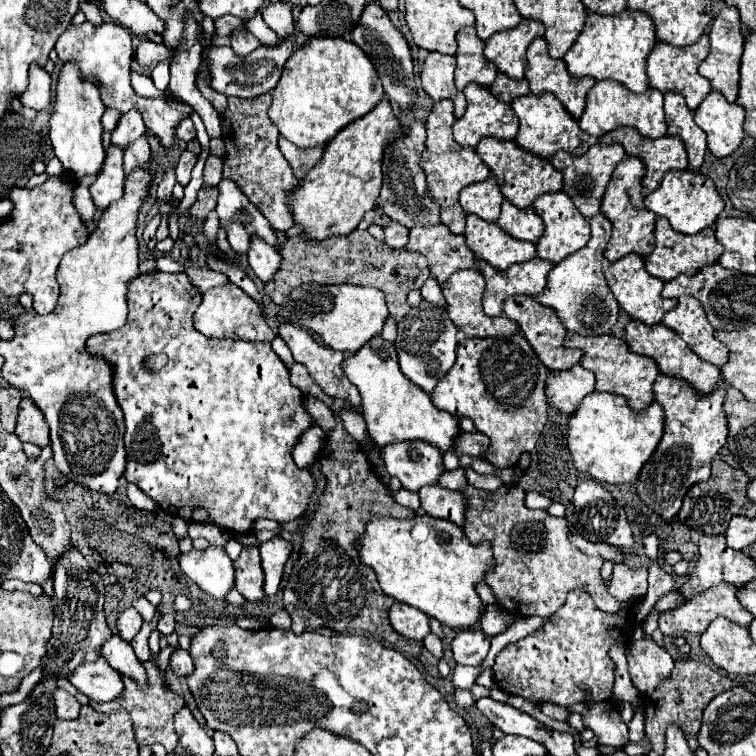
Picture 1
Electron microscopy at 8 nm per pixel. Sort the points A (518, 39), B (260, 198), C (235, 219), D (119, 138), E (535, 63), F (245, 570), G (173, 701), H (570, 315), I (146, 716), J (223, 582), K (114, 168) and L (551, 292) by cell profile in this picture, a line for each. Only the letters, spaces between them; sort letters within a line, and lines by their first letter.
A
B
C
D
E
F
G I
H L
J
K

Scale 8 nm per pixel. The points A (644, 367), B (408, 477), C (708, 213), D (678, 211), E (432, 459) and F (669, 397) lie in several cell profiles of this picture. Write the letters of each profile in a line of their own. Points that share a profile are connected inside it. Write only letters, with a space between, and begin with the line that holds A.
A
B E
C D
F

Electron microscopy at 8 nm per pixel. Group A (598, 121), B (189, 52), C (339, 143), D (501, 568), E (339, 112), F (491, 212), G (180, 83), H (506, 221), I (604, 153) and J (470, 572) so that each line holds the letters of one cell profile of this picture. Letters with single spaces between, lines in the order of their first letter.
A
B G
C
D
E
F
H
I
J

